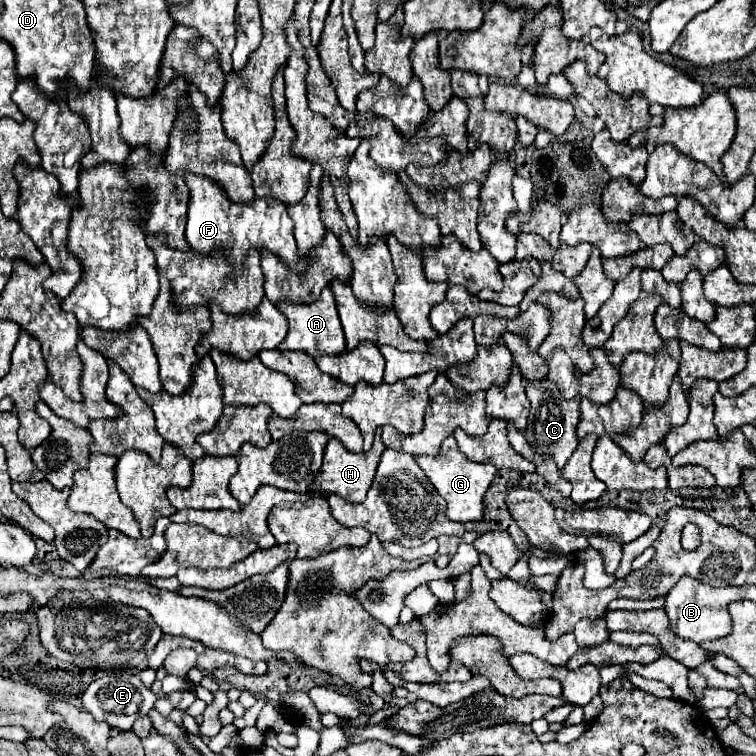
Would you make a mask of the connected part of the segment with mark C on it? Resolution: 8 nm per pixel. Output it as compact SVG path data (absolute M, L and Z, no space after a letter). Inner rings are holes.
M549 380L543 382L527 382L527 398L531 402L531 412L529 412L529 424L525 430L525 438L529 442L529 446L533 446L533 450L537 452L547 452L555 458L557 468L563 468L565 462L571 458L571 454L577 448L577 422L579 422L579 398L573 400L565 400L561 396L561 392L557 390L557 386Z

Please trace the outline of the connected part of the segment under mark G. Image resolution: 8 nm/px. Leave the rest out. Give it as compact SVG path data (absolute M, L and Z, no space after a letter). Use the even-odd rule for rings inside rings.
M449 436L443 446L441 446L441 452L437 458L431 458L431 456L419 456L415 458L419 468L427 474L429 482L435 486L435 490L439 492L439 496L447 502L447 508L445 508L445 516L453 522L481 522L483 520L483 514L485 514L485 506L483 506L483 498L485 498L485 492L489 490L491 486L491 480L495 478L497 474L497 468L489 466L489 464L477 464L477 462L471 462L467 460L459 448L457 448L457 442L453 436Z

